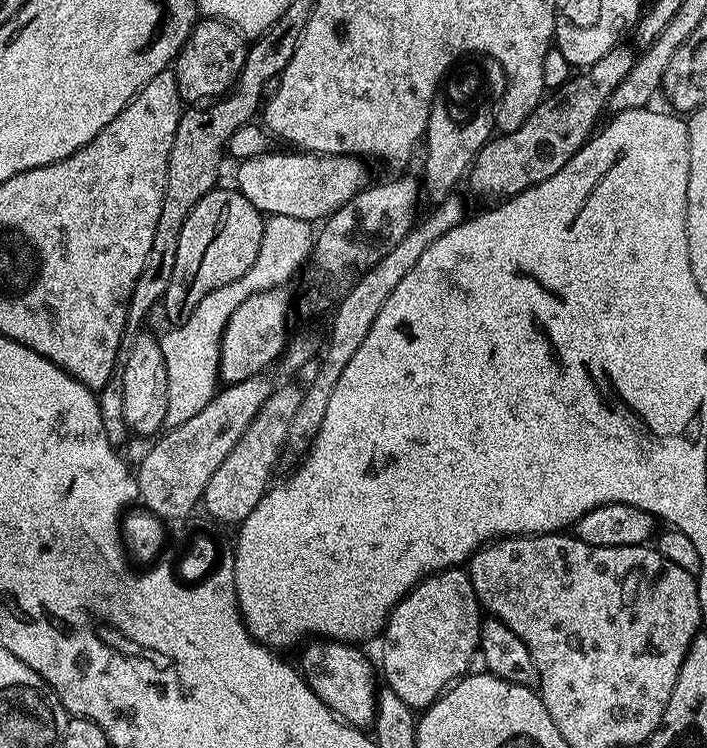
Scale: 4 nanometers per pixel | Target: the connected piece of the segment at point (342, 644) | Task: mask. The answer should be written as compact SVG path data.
M312 638L299 649L300 660L298 659L298 671L303 676L304 681L310 686L326 706L339 720L345 720L350 726L361 730L368 730L373 727L376 719L376 694L378 691L378 672L372 669L370 661L364 657L363 647L357 646L352 642L342 640L330 640L327 638Z

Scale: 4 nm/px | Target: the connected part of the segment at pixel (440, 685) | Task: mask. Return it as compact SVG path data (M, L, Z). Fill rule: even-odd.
M463 567L447 568L436 572L433 576L425 576L419 584L403 596L392 607L392 613L382 629L384 636L384 672L382 668L383 683L406 706L413 710L423 710L430 707L437 698L444 693L444 689L455 684L461 676L473 667L480 647L480 621L482 609L480 601L474 594L474 586L470 582L467 571Z

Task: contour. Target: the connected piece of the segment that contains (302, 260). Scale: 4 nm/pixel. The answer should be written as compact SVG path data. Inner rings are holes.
M270 216L264 221L262 230L262 246L258 250L258 258L254 258L254 266L242 274L234 282L226 286L218 286L218 290L210 290L198 306L181 324L169 327L165 336L159 337L162 346L162 358L166 358L166 418L168 428L182 426L194 414L199 414L216 397L220 379L220 343L226 330L226 322L230 322L230 314L259 292L268 292L272 288L287 285L287 280L299 270L303 264L309 263L314 243L314 228L302 218L286 218Z

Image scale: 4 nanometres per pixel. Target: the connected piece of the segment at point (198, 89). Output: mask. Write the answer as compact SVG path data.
M215 18L201 19L192 28L188 41L174 61L174 71L181 101L196 102L199 96L219 98L231 89L244 65L245 37L230 24Z

